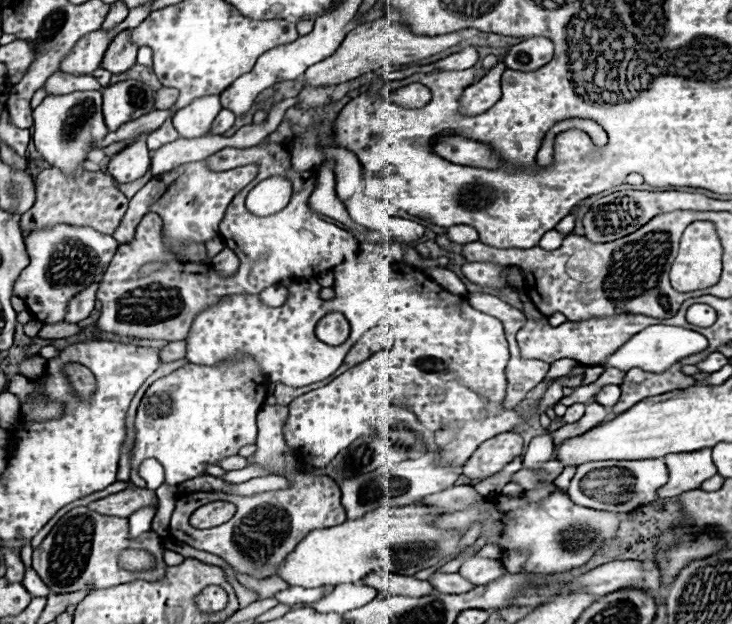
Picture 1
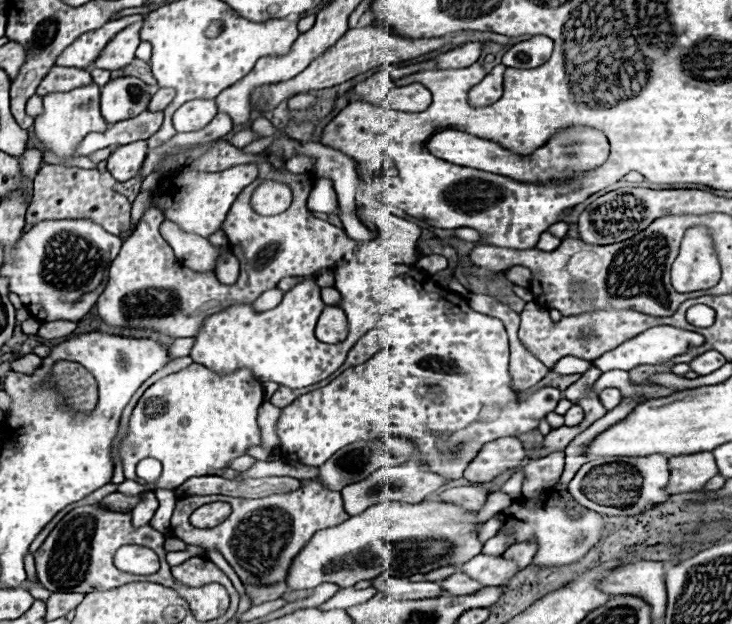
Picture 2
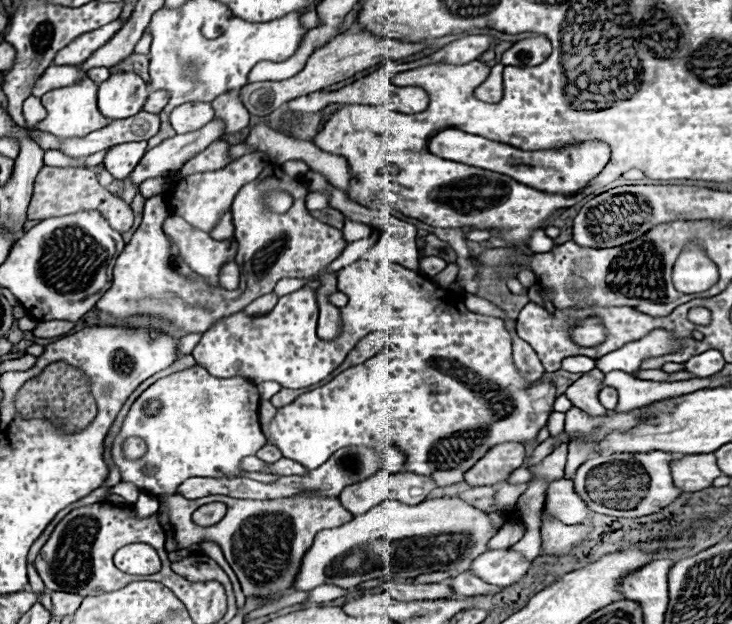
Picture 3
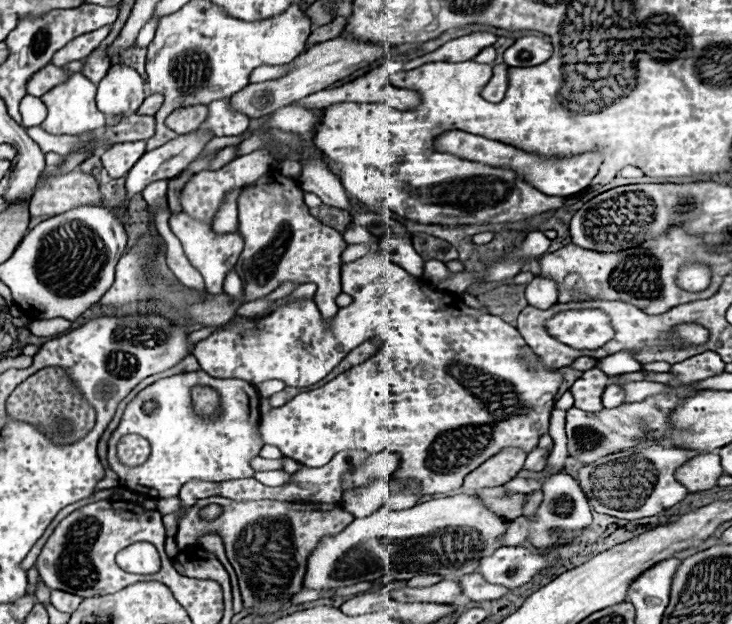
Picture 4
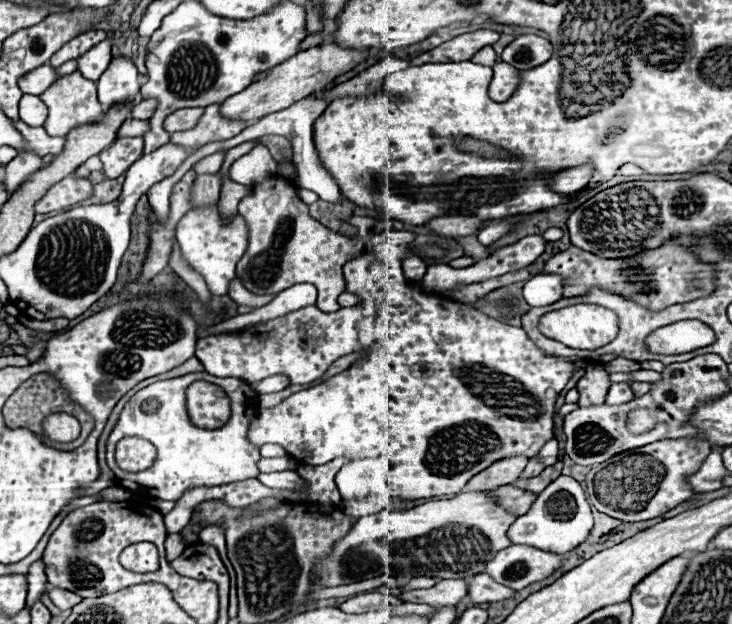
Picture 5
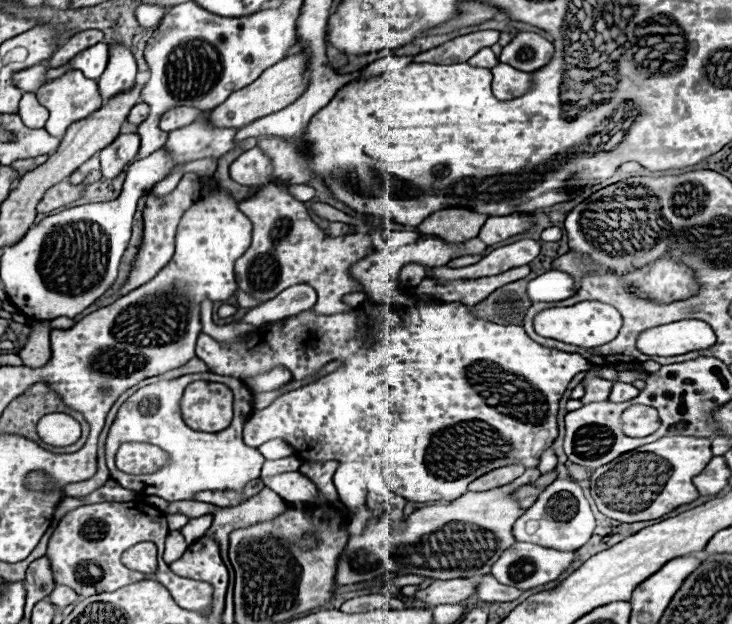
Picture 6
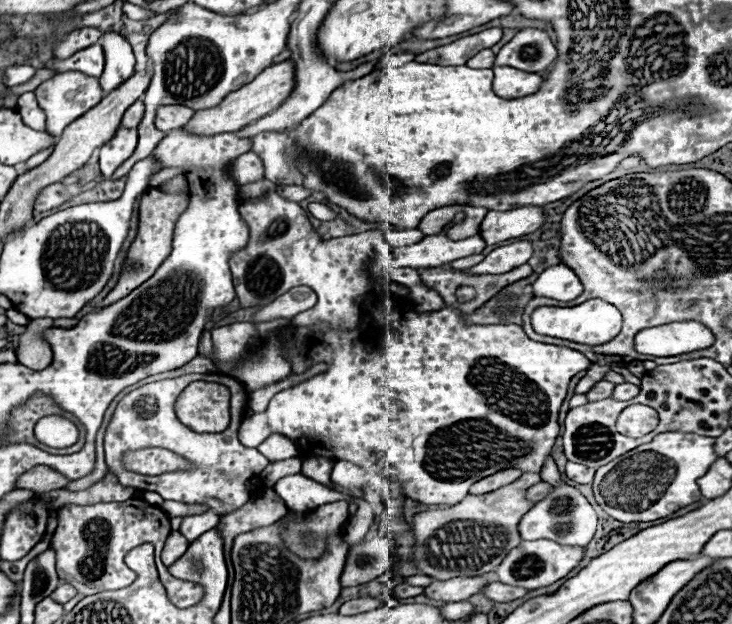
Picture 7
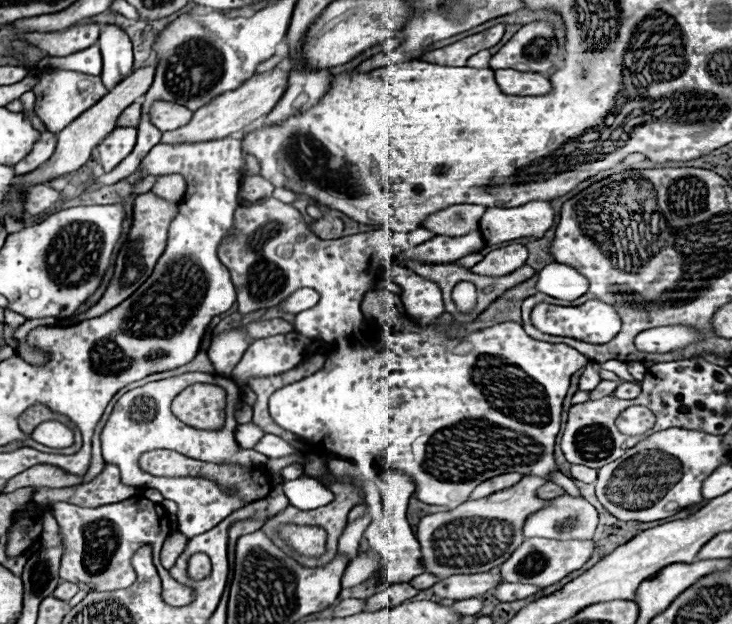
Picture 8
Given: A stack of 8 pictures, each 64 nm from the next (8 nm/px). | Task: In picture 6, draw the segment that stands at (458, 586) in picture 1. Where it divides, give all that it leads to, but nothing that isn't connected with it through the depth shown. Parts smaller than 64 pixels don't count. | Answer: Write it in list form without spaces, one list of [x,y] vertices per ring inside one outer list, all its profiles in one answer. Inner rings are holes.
[[[490,574],[482,576],[480,584],[476,586],[476,598],[480,602],[510,602],[510,600],[516,600],[518,596],[520,596],[518,588],[500,584]]]

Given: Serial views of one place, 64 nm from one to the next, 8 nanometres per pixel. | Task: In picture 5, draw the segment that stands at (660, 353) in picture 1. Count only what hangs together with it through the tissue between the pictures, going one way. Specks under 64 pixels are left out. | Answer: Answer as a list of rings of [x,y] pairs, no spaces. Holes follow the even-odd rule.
[[[614,358],[614,360],[608,360],[604,362],[604,370],[606,372],[634,372],[634,370],[640,370],[640,364],[634,362],[634,360],[628,360],[628,358]]]

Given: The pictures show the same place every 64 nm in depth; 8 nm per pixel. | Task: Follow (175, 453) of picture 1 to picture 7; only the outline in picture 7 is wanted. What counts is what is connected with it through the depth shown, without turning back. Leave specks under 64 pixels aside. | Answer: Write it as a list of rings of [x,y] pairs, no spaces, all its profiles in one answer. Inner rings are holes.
[[[216,372],[204,374],[204,376],[184,374],[180,378],[168,378],[168,380],[146,384],[120,400],[120,404],[112,416],[112,422],[108,424],[106,436],[104,436],[106,464],[112,470],[112,474],[116,474],[120,484],[124,484],[128,488],[158,492],[164,500],[178,500],[178,502],[186,502],[186,504],[210,506],[210,510],[200,516],[184,516],[180,532],[188,538],[188,542],[194,542],[194,538],[212,530],[218,524],[218,518],[222,514],[232,512],[248,502],[250,494],[246,490],[246,482],[256,478],[268,466],[268,458],[264,458],[256,448],[244,448],[238,440],[238,430],[240,430],[246,410],[248,410],[248,390],[236,378],[226,376],[226,374],[216,374]],[[194,380],[220,382],[230,388],[230,392],[232,392],[232,402],[230,402],[232,422],[224,432],[198,434],[194,430],[190,430],[188,426],[184,426],[176,418],[174,400]],[[146,446],[164,446],[164,448],[176,452],[178,456],[184,456],[192,466],[186,470],[164,472],[160,476],[136,474],[136,472],[128,472],[128,470],[124,470],[124,466],[120,466],[124,448],[132,450],[132,448],[146,448]]]

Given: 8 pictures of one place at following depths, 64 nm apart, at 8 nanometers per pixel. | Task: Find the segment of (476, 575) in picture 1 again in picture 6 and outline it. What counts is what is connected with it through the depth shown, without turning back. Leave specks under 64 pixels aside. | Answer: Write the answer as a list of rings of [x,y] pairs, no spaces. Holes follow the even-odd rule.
[[[516,542],[508,550],[504,550],[504,554],[500,556],[500,560],[496,564],[492,564],[490,574],[496,580],[500,580],[500,584],[514,586],[514,588],[520,588],[520,590],[528,590],[528,588],[556,580],[570,566],[572,558],[574,558],[574,552],[556,552],[552,548],[544,548],[544,546],[538,546],[538,544]]]

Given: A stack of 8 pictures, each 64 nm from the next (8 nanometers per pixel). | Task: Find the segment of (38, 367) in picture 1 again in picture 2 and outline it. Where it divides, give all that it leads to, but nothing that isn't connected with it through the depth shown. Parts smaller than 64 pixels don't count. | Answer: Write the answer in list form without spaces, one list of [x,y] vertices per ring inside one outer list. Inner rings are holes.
[[[26,354],[26,356],[22,356],[20,360],[10,362],[12,370],[14,370],[14,372],[22,372],[22,374],[32,374],[40,364],[42,364],[42,358],[36,356],[36,354]]]

